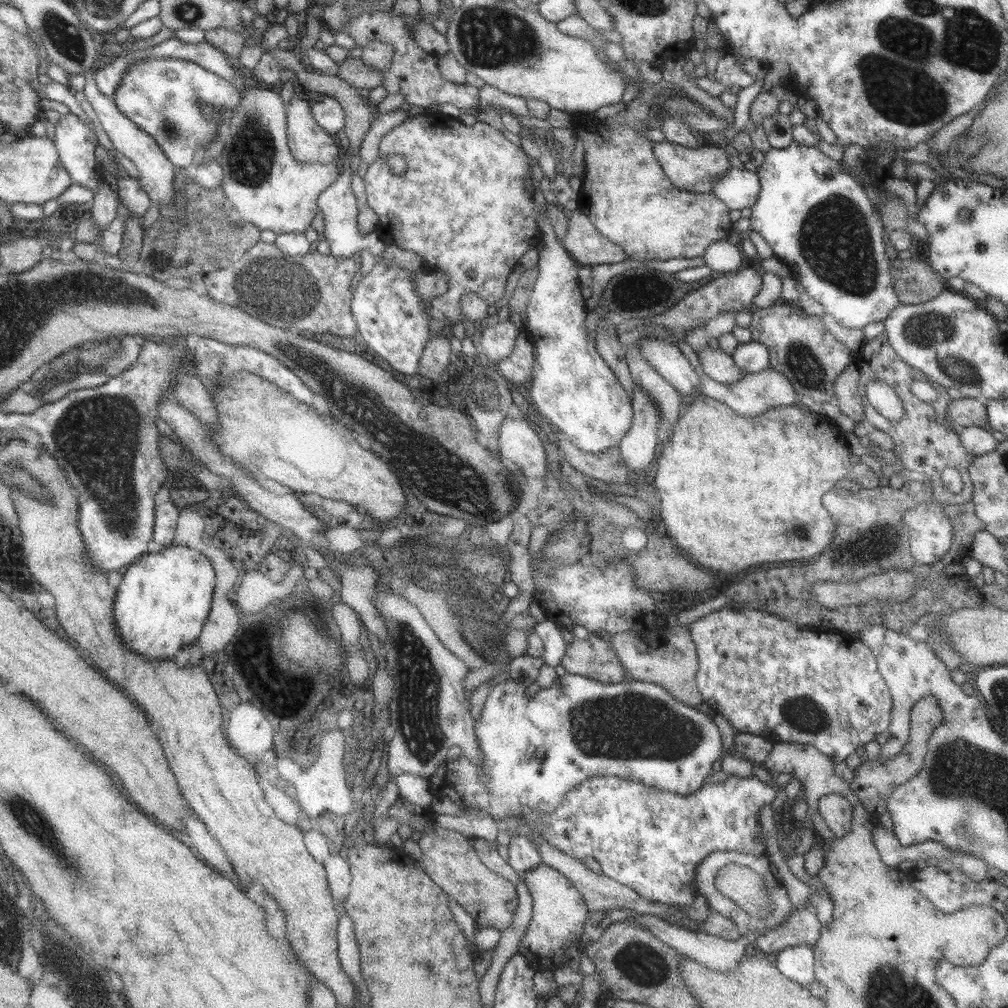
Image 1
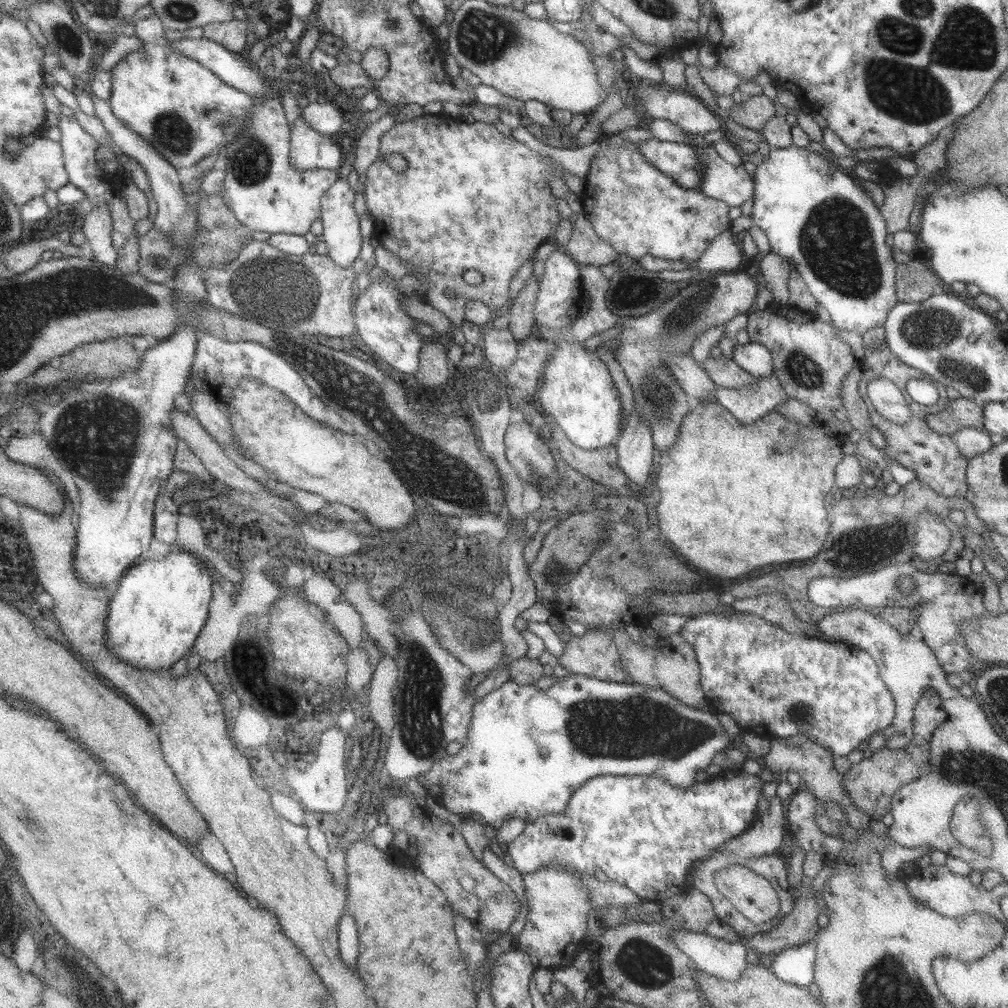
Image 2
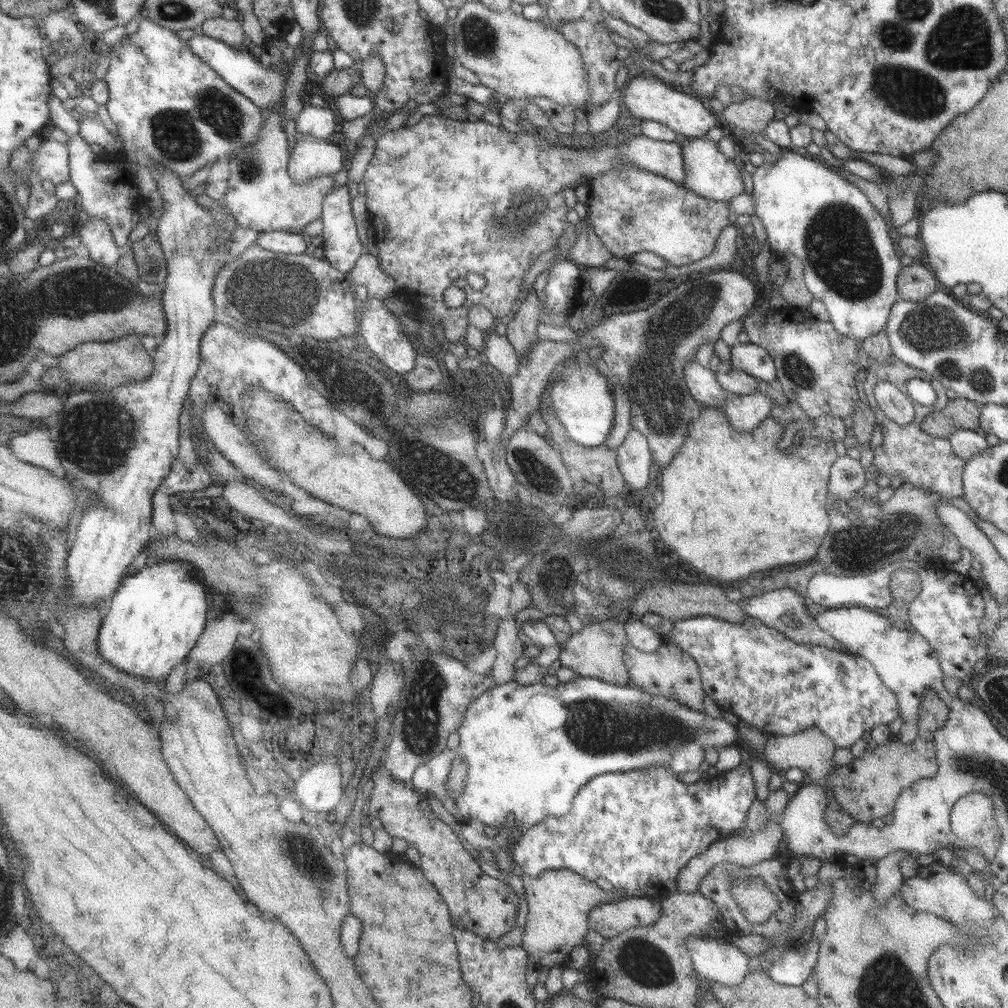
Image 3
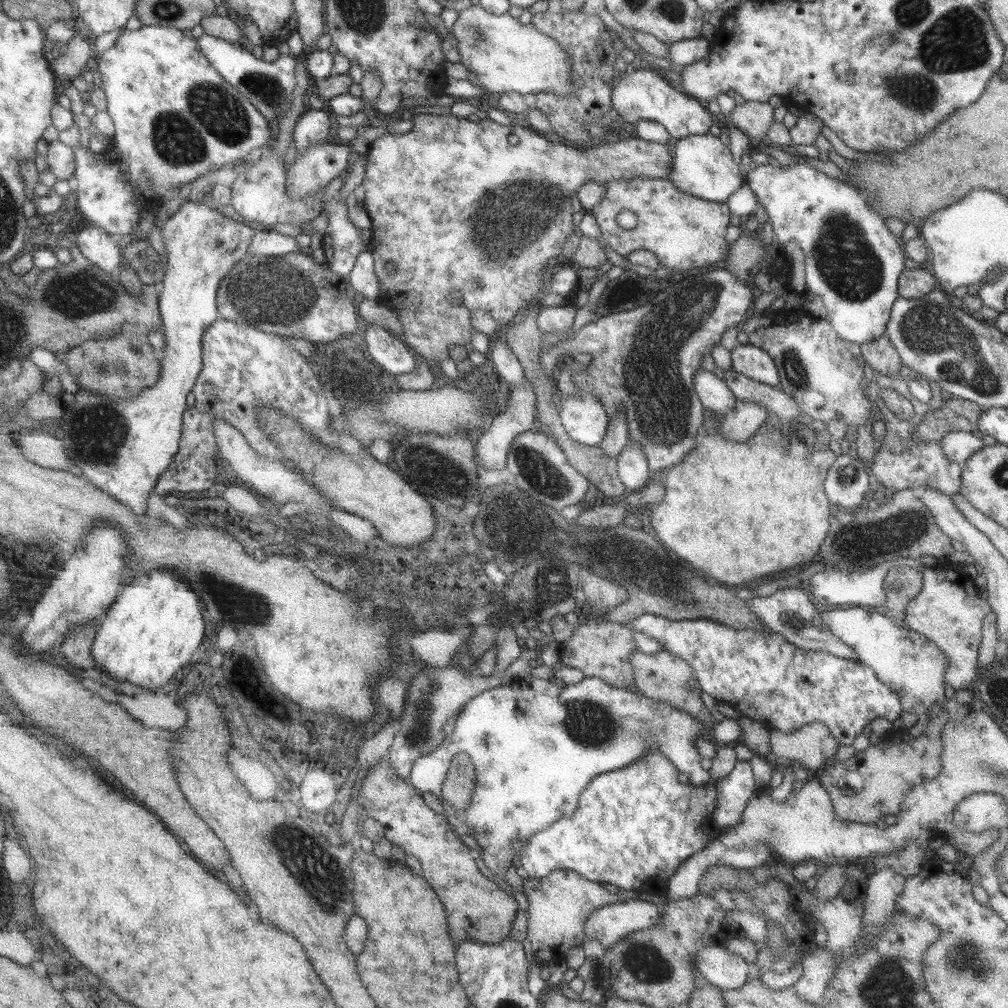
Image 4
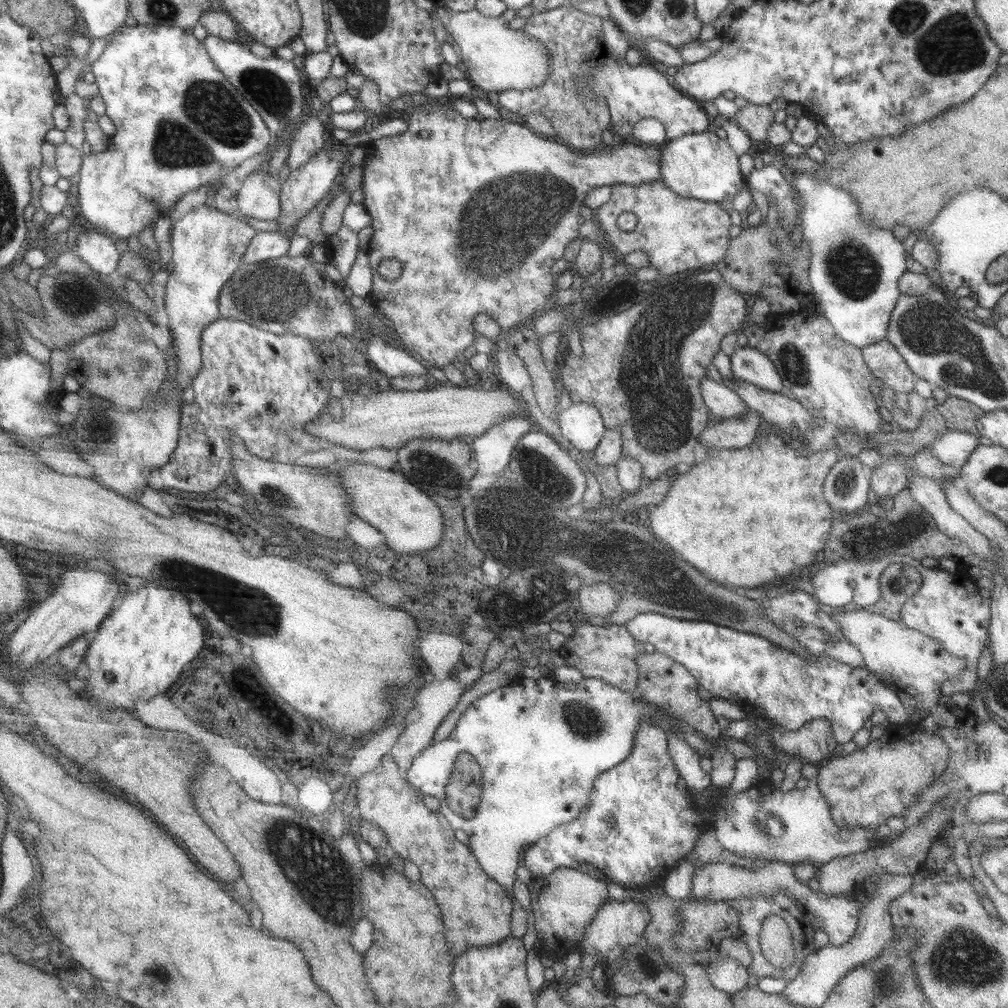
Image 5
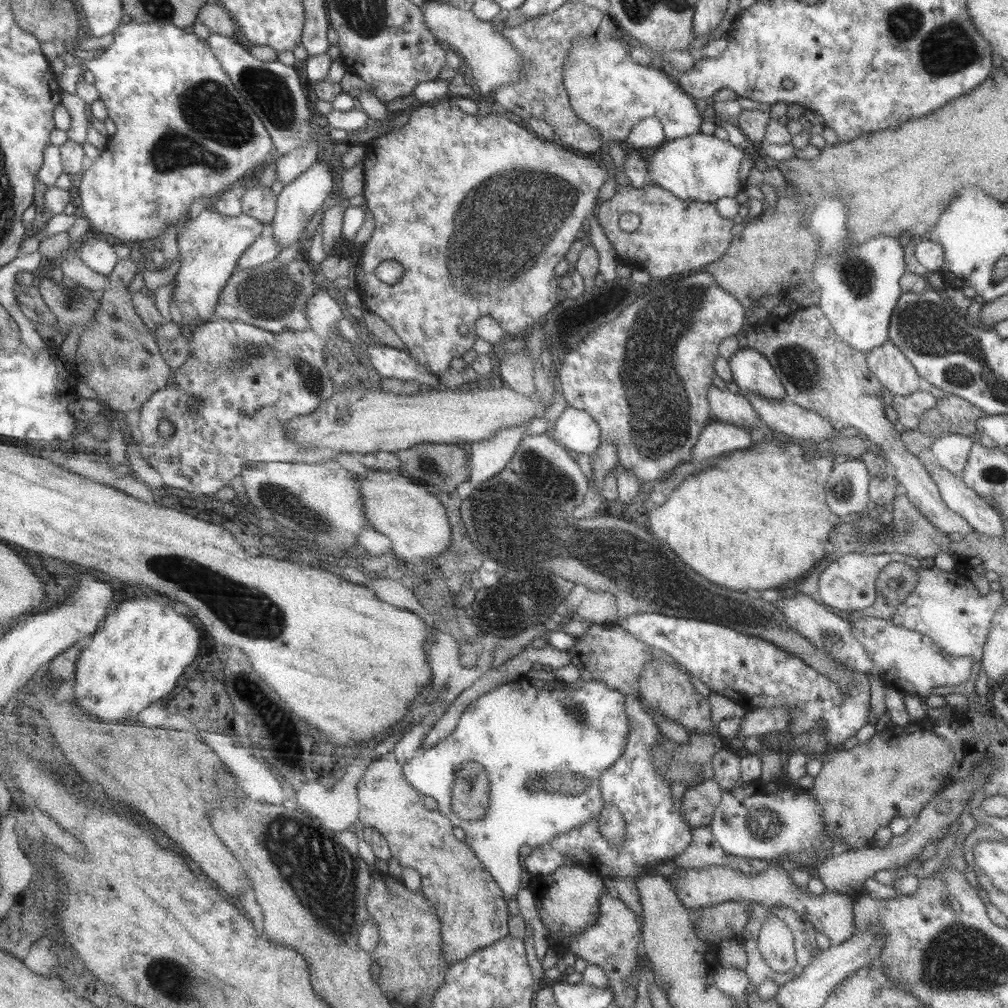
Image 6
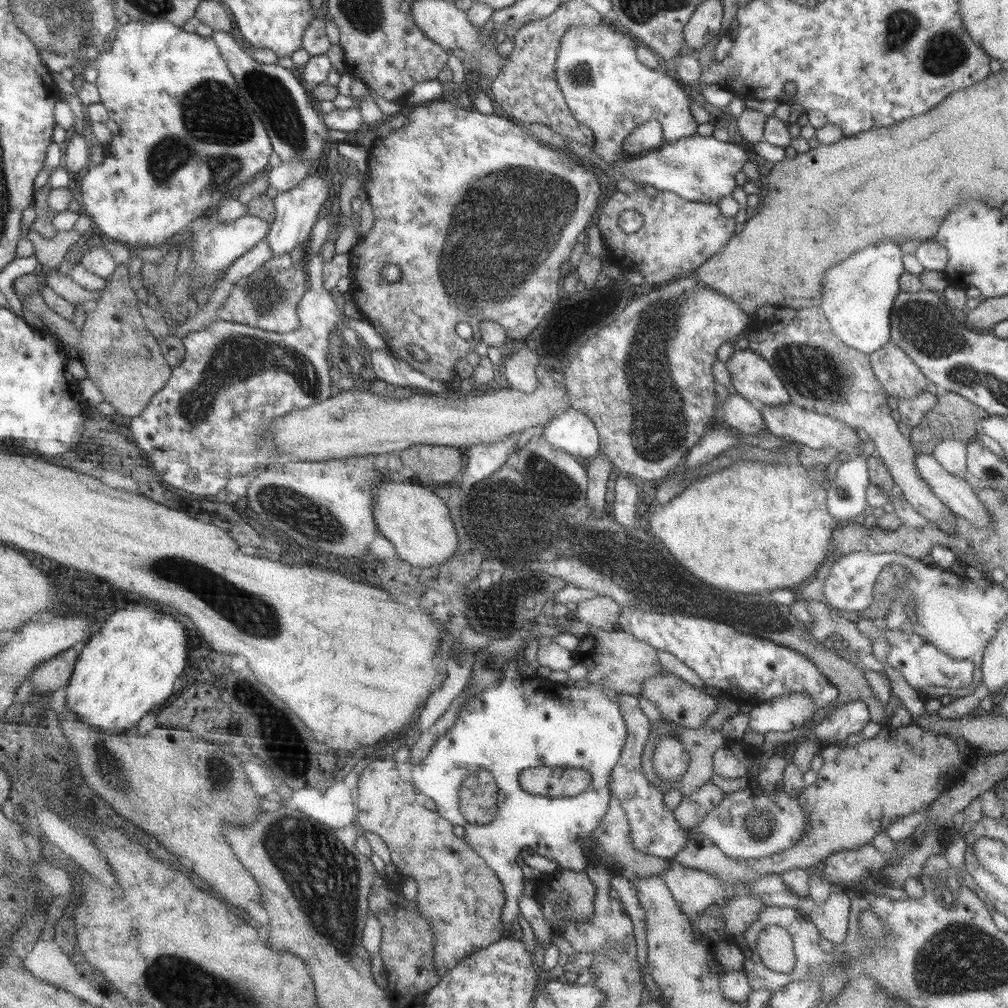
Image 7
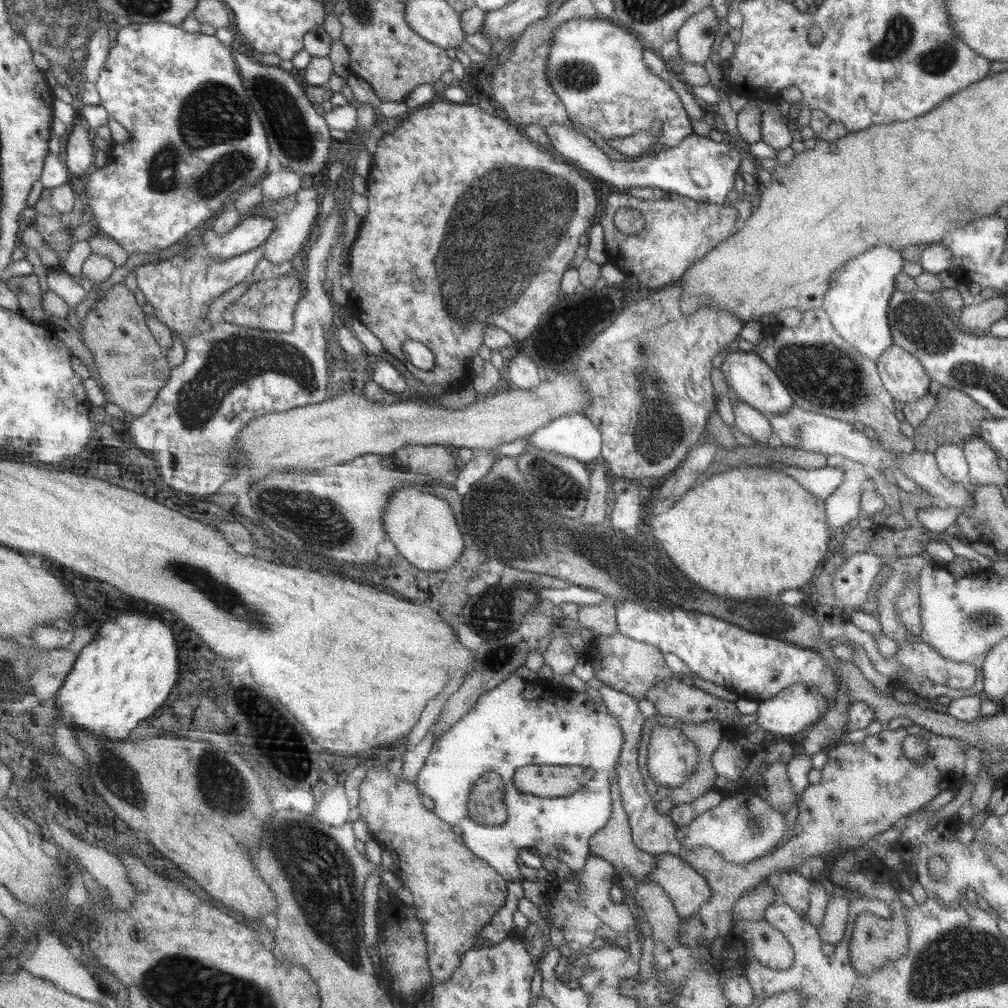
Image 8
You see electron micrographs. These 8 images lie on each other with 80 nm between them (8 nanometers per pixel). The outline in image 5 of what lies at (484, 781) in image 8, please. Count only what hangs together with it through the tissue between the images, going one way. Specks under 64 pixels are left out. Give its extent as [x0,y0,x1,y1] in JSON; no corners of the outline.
[444,753,482,818]

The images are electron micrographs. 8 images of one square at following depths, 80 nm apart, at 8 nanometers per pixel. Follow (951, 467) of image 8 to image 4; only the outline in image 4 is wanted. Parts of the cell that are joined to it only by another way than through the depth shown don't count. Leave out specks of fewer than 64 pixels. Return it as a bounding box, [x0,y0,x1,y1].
[938,430,983,466]

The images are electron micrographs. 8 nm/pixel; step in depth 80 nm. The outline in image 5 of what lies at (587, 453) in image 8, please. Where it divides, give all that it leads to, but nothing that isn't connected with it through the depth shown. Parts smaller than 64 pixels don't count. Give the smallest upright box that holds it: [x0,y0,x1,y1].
[557,402,606,452]

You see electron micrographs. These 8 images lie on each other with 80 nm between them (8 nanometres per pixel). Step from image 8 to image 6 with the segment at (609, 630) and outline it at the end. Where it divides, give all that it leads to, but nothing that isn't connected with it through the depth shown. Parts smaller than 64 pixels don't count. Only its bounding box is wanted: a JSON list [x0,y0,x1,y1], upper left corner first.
[573,590,618,626]

